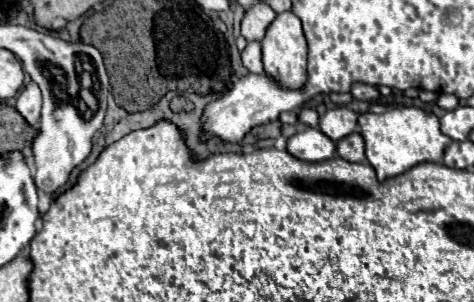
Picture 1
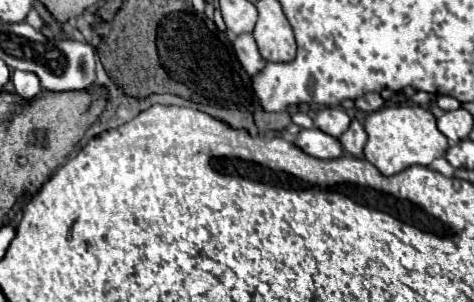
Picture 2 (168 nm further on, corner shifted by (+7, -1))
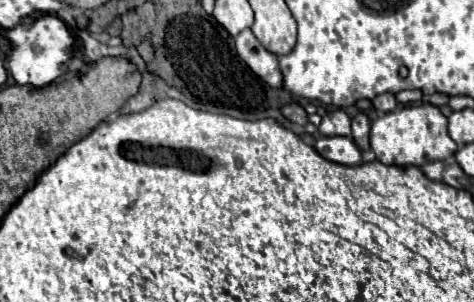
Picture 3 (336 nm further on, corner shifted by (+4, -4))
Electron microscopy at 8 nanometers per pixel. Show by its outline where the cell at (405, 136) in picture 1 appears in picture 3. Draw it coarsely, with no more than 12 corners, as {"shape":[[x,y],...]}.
{"shape":[[434,104],[372,122],[380,162],[422,166],[458,150]]}

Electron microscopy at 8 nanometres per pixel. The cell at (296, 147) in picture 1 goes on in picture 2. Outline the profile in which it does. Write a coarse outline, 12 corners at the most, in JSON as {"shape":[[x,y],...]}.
{"shape":[[301,129],[293,141],[317,159],[343,155],[341,143],[321,129]]}

